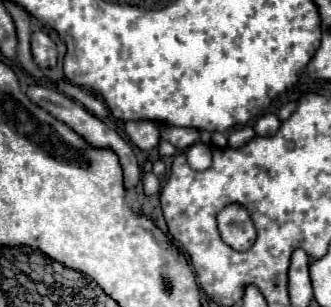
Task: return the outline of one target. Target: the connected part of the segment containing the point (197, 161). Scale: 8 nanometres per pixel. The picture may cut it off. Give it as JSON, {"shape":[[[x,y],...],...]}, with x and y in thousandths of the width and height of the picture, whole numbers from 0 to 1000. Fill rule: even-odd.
{"shape":[[[592,463],[568,482],[562,495],[562,515],[568,515],[568,534],[586,547],[586,554],[622,554],[640,541],[640,489],[628,469],[616,463]]]}

